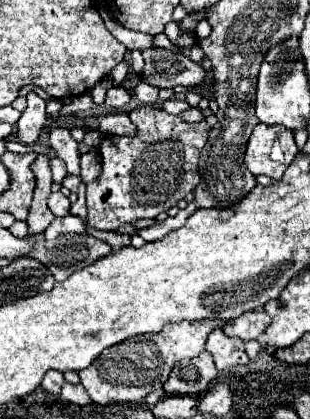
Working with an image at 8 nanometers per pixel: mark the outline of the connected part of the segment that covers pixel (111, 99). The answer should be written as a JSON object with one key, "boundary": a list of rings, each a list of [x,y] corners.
{"boundary":[[[114,86],[106,92],[106,102],[104,104],[110,106],[110,108],[122,108],[122,106],[128,104],[128,100],[130,100],[130,94],[122,86]]]}

